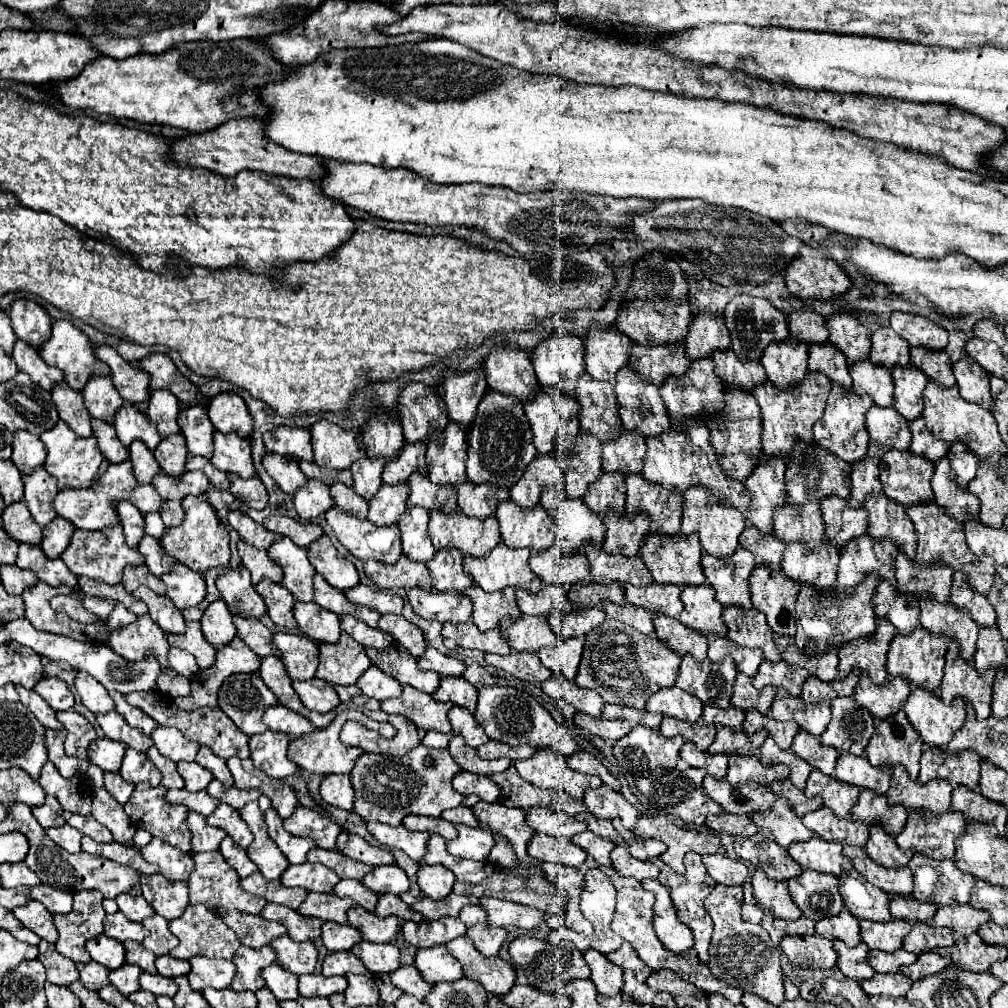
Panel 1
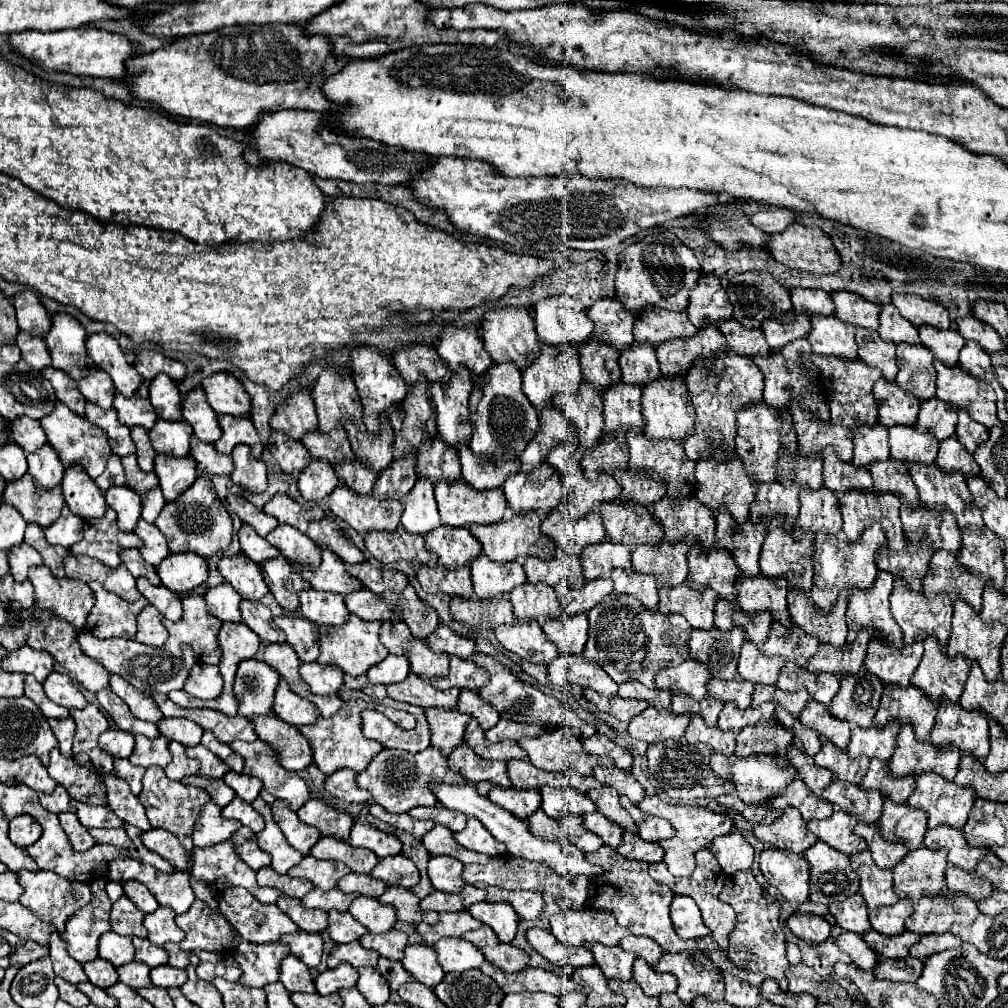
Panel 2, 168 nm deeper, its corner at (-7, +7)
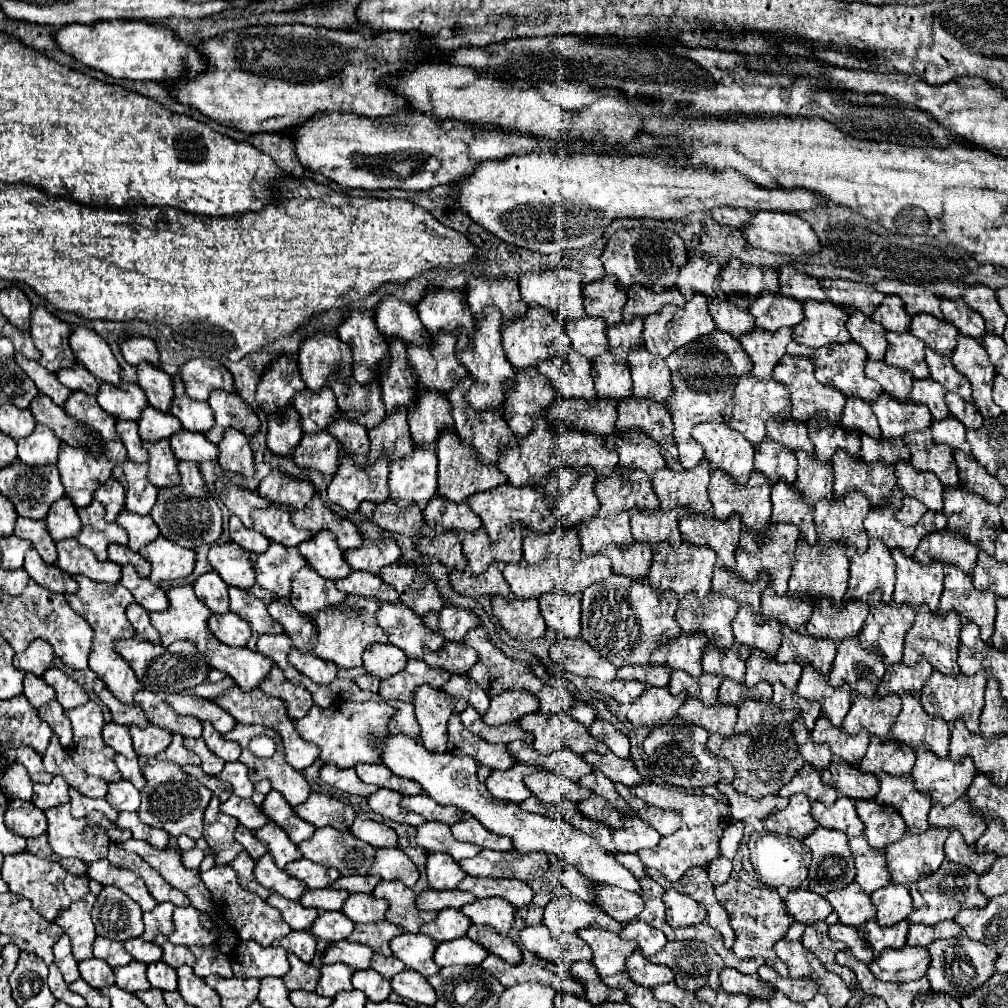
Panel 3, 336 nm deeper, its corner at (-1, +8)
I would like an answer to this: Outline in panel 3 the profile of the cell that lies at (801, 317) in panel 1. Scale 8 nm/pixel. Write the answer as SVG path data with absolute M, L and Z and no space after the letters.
M781 266L779 268L779 286L781 286L783 294L795 296L799 302L805 302L809 298L819 300L819 302L827 300L819 280L795 270L793 266Z

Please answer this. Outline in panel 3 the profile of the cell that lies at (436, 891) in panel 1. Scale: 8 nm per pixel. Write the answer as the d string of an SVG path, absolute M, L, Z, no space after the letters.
M439 852L429 854L429 858L427 858L427 878L429 878L431 888L435 888L435 890L455 890L457 884L465 876L467 876L467 872L463 872L451 856L439 854Z

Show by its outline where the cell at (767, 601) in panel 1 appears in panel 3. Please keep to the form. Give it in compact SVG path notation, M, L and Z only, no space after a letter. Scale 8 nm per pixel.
M785 480L775 482L771 488L771 500L773 500L773 522L795 522L799 524L801 534L809 544L817 542L813 506L797 496L795 484L787 484Z

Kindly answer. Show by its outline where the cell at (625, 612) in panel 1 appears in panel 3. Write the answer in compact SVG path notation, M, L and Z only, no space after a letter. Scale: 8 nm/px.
M633 542L627 548L619 548L617 544L609 544L605 554L613 562L613 572L623 576L645 576L651 566L651 546L647 542Z

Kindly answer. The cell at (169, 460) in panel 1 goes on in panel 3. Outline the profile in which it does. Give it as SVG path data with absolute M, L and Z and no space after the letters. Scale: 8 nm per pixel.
M147 406L141 414L141 418L137 420L139 424L139 436L141 440L161 440L161 438L169 438L171 434L181 430L181 424L175 416L171 416L169 412L159 412L153 406Z

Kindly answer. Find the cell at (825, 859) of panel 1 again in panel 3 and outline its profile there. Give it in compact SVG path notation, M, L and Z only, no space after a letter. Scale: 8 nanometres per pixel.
M839 796L833 806L813 802L813 816L825 828L839 828L847 836L863 834L863 822L855 812L855 804L847 796Z

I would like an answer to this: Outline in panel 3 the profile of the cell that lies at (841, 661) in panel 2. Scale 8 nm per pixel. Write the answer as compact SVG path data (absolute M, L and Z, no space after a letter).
M821 598L819 604L815 604L813 614L805 624L805 632L809 636L821 636L841 642L843 638L857 636L861 632L867 612L869 604L863 598L845 600L843 608L839 610L833 606L831 598Z

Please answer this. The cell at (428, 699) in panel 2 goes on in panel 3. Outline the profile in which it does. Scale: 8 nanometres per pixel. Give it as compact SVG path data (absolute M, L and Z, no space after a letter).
M409 660L403 672L397 672L385 680L381 680L379 696L383 700L403 700L411 702L413 692L419 684L431 684L435 688L441 688L449 680L449 672L443 668L431 668L423 660Z

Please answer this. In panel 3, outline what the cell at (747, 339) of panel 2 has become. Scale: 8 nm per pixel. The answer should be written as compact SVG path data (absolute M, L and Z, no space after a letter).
M713 298L709 302L709 312L715 320L715 326L719 330L731 332L731 336L735 336L735 338L739 338L743 332L749 332L751 328L755 328L755 318L751 316L751 312L737 308L737 304L733 304L731 300L719 302L719 298Z

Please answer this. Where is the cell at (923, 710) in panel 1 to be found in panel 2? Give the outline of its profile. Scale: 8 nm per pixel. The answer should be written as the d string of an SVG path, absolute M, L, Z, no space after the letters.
M927 637L925 653L921 665L917 667L917 673L913 673L911 685L921 689L933 705L939 705L943 699L959 703L967 675L969 663L963 657L957 657L957 661L949 661L945 657L945 651L933 641L933 637Z

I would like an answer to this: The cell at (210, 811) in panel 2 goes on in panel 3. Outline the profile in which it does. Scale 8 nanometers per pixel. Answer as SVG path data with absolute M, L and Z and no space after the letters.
M213 796L207 810L205 810L205 830L203 838L215 852L215 864L227 866L235 860L239 852L243 852L243 846L233 838L235 828L239 826L237 818L231 818L219 810L219 798Z

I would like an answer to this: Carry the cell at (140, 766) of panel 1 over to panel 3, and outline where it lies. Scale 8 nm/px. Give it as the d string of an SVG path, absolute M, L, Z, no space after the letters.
M149 724L147 728L131 726L133 748L139 756L157 756L159 752L163 752L167 748L171 738L173 738L171 732L167 732L165 728L153 726L153 724Z

